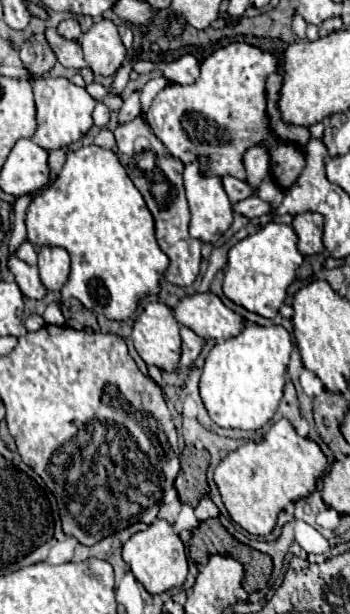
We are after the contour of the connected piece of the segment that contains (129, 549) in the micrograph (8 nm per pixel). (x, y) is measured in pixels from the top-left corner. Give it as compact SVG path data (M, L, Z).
M156 519L152 525L148 525L146 531L140 531L140 533L132 535L124 543L122 557L130 565L134 577L152 595L160 595L168 589L184 585L186 575L188 575L188 561L186 561L184 543L178 537L178 533L174 533L174 529L164 519Z

